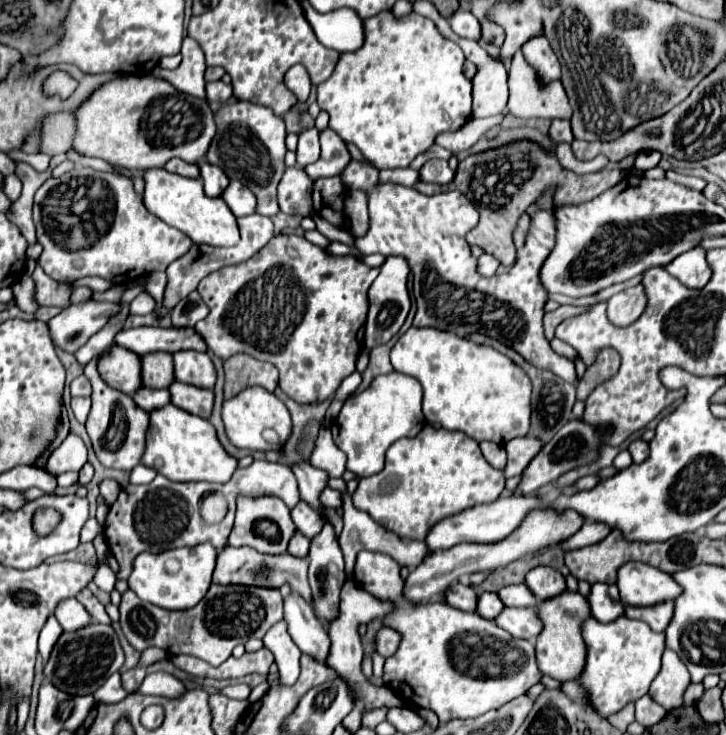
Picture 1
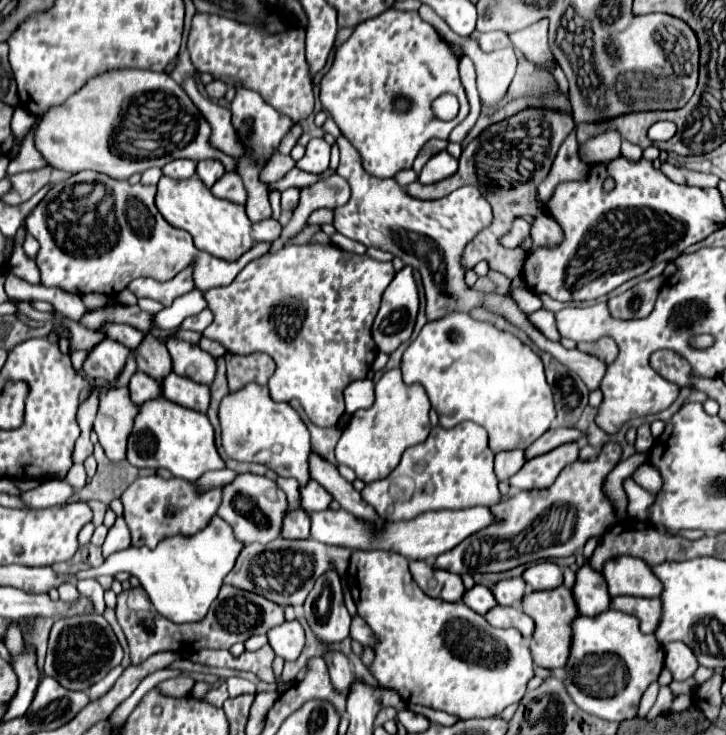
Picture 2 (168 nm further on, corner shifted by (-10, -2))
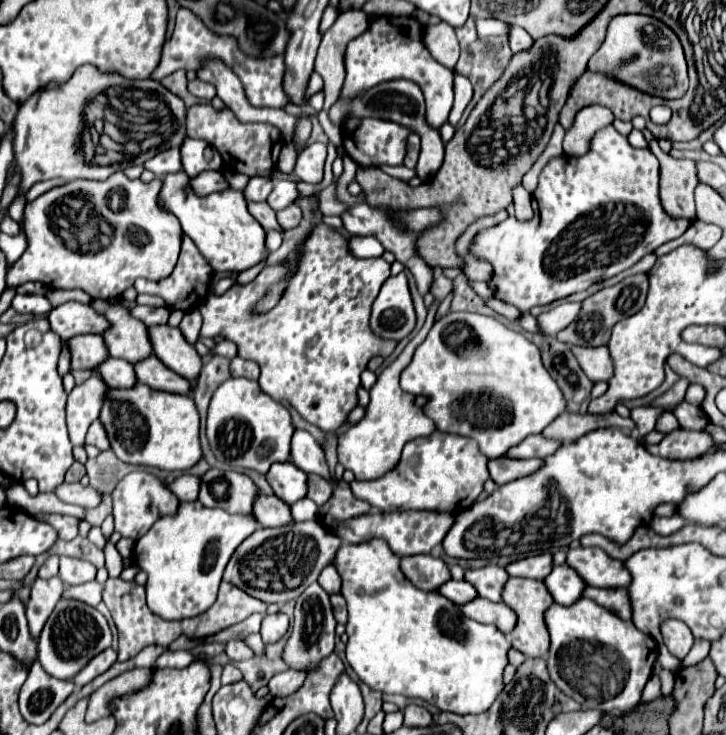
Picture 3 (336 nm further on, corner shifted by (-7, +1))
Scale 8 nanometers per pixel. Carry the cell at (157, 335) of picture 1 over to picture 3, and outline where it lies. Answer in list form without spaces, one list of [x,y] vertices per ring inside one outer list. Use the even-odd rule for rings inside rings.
[[[67,302],[53,308],[49,322],[51,330],[55,330],[65,342],[77,334],[105,334],[109,330],[109,320],[103,314],[79,302]]]

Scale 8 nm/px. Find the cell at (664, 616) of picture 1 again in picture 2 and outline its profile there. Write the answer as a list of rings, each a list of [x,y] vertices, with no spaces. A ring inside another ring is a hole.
[[[612,597],[610,609],[618,609],[622,613],[630,613],[640,619],[642,633],[654,633],[660,621],[660,599],[640,599],[640,597]]]

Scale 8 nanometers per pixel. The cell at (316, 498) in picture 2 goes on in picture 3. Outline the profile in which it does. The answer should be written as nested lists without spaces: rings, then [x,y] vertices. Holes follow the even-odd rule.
[[[293,462],[273,464],[267,480],[269,480],[275,496],[279,496],[289,506],[307,498],[309,478],[303,470],[297,470],[297,466],[293,466]]]

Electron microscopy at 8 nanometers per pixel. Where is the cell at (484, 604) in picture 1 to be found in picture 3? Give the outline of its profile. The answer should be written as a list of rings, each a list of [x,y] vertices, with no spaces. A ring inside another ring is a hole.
[[[451,580],[451,582],[445,584],[439,592],[441,592],[443,596],[447,596],[449,600],[453,600],[455,604],[465,604],[465,602],[471,602],[473,598],[479,596],[477,590],[475,590],[469,582],[465,582],[465,580],[461,580],[461,582]]]

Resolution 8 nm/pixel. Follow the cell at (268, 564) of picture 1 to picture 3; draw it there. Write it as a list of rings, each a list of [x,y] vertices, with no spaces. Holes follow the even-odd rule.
[[[293,522],[281,528],[257,528],[233,554],[223,580],[245,590],[267,604],[297,600],[303,590],[317,580],[321,570],[333,564],[341,538],[329,534],[317,522]]]

